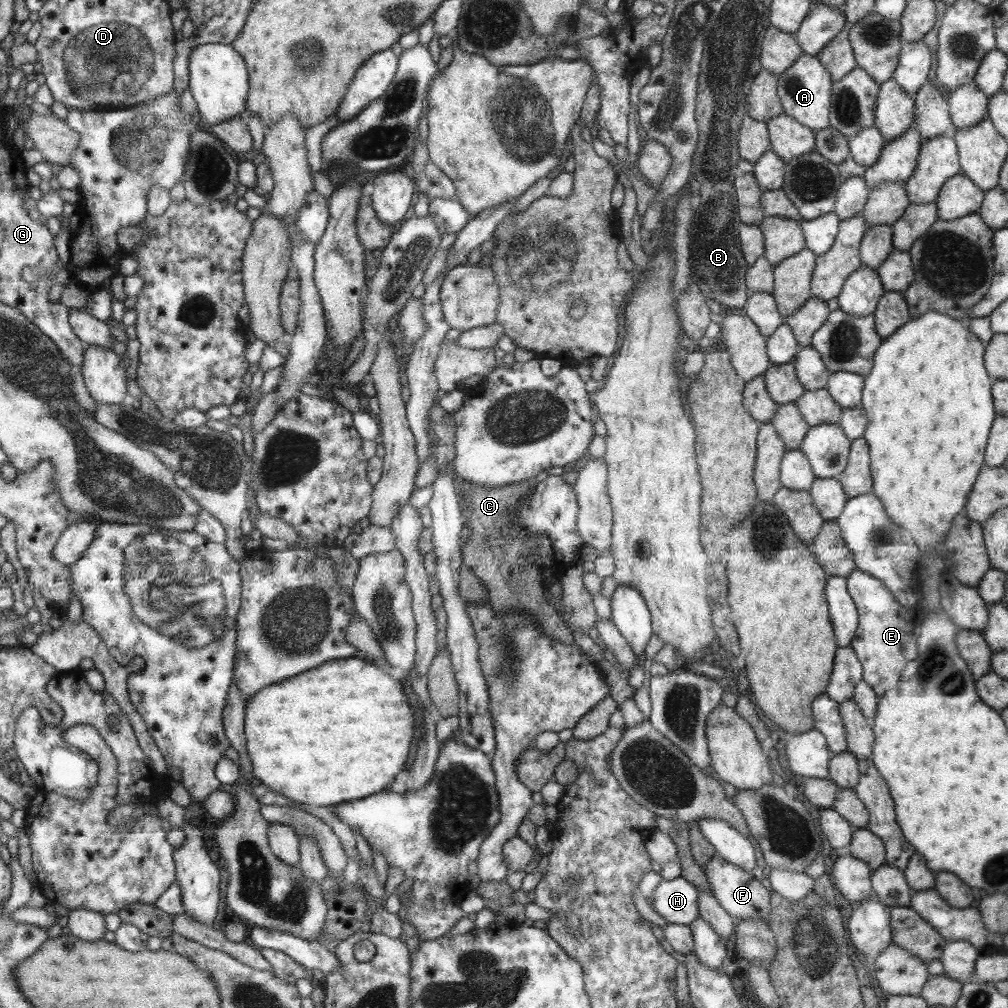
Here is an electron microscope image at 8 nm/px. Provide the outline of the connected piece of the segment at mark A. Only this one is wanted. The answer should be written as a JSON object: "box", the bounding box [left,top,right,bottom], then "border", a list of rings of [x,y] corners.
{"box":[777,54,833,132],"border":[[[802,54],[792,67],[778,77],[777,94],[784,113],[815,132],[828,128],[833,83],[831,73],[817,57]]]}

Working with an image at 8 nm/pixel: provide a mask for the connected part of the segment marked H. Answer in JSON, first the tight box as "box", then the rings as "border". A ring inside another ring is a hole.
{"box":[652,877,701,926],"border":[[[685,877],[662,879],[652,891],[652,908],[667,923],[690,926],[701,918],[699,892]]]}

